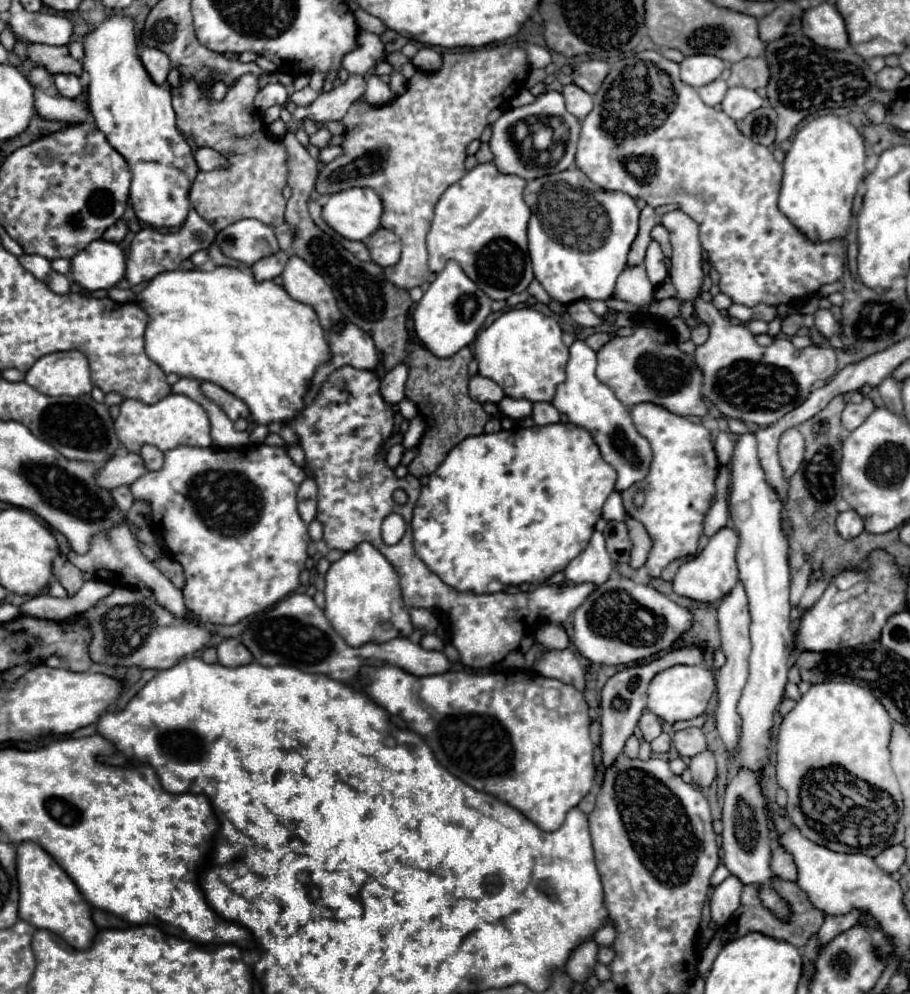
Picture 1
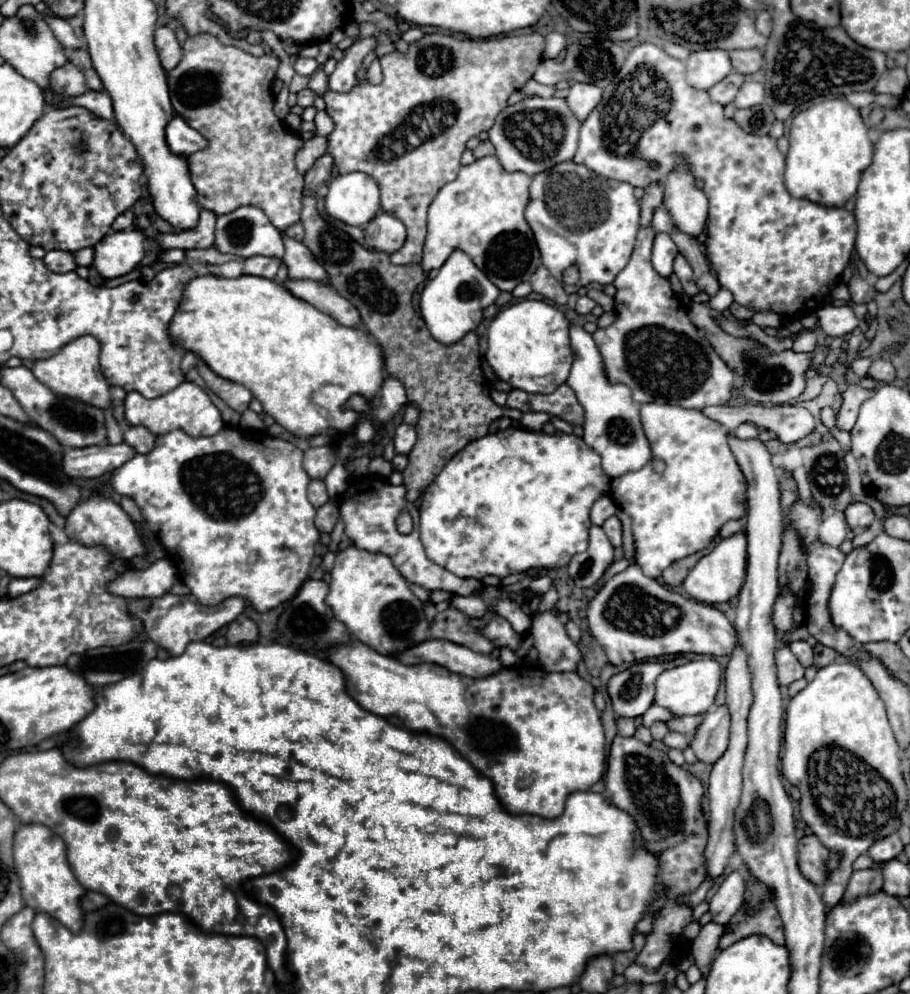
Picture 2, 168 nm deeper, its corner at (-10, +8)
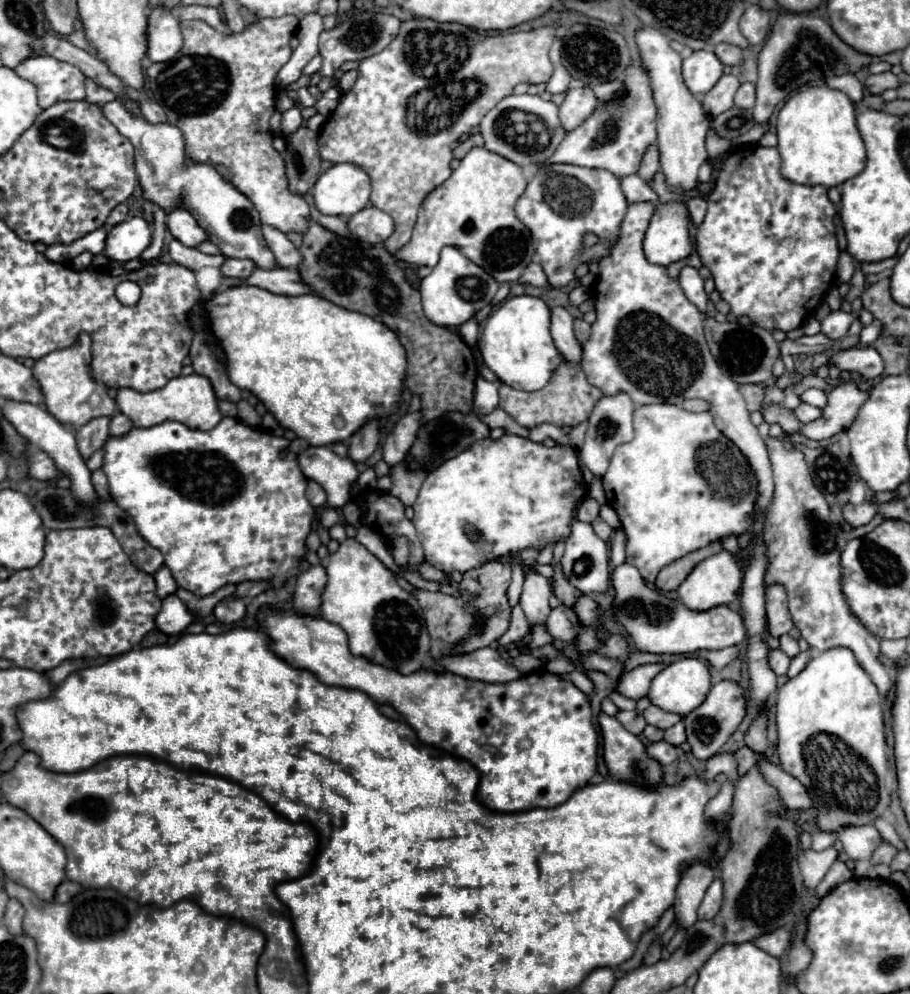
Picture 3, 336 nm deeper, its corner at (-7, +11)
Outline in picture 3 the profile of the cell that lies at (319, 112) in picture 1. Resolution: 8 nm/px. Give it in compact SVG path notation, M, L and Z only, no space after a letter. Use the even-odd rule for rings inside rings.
M361 11L343 17L333 29L327 29L319 35L319 55L323 57L319 75L321 77L333 77L333 73L345 63L345 61L361 61L365 57L371 57L385 49L399 33L401 21L393 15L385 15L381 11Z

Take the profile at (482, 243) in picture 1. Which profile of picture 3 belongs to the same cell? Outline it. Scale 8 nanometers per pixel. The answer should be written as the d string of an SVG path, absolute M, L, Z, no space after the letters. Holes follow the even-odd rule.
M473 147L463 159L461 165L451 173L447 181L443 181L439 187L435 187L423 201L419 209L417 223L413 227L413 235L407 245L397 249L395 259L411 263L411 265L427 265L435 267L439 261L439 251L445 245L453 245L465 253L475 265L481 265L489 275L493 275L497 281L517 281L523 273L523 269L531 263L535 247L531 241L529 229L515 217L515 203L523 195L527 187L527 181L523 177L523 171L513 161L487 151L485 147Z

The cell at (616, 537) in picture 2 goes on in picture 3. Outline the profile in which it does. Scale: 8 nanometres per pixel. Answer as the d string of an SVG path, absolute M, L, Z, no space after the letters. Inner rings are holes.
M597 517L597 519L595 519L591 525L593 525L595 533L597 533L597 535L599 535L603 541L607 541L607 539L613 535L613 529L611 529L611 527L609 527L609 525L607 525L607 523L601 519L601 517Z

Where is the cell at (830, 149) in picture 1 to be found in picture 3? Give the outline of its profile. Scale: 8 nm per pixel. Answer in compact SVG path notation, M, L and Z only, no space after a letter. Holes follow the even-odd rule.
M807 87L789 97L777 113L781 175L799 185L835 187L865 167L865 145L855 125L853 101L839 89Z

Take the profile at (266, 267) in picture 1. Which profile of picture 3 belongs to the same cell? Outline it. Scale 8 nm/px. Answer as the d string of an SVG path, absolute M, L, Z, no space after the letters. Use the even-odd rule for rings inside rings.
M225 259L225 265L219 267L223 277L249 277L251 271L255 269L255 265L249 259Z

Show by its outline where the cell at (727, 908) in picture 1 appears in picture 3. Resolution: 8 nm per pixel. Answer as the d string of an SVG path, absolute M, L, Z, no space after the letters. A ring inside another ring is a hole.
M715 877L709 889L705 891L705 897L697 909L699 919L713 919L719 913L721 903L723 903L723 883L719 877Z

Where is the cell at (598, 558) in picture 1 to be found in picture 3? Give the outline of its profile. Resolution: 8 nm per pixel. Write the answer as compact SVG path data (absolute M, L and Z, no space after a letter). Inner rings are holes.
M575 521L571 525L571 535L565 541L565 553L561 557L563 573L567 581L581 593L603 593L609 587L609 547L605 541L601 541L593 527L583 521Z

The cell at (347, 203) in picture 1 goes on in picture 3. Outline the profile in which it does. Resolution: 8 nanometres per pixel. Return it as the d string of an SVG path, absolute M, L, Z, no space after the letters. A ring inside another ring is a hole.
M353 163L331 165L313 185L315 207L325 215L351 217L369 205L371 181Z

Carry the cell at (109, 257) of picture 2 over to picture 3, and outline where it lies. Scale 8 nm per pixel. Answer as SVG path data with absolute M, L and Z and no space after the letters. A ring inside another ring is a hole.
M129 217L107 235L105 255L115 261L137 259L151 245L151 225L143 217Z

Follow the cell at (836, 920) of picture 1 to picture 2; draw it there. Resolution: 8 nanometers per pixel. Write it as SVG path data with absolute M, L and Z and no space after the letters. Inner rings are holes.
M854 870L842 902L850 904L858 896L872 896L880 890L882 890L882 874L878 870Z

